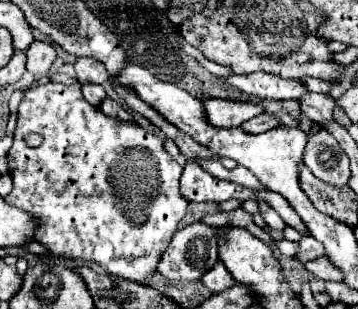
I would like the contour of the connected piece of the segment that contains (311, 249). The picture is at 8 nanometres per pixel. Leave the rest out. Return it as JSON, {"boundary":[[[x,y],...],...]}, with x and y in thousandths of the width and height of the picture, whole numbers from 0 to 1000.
{"boundary":[[[872,761],[844,767],[844,780],[832,786],[832,825],[827,825],[832,845],[855,851],[855,845],[877,845],[899,825],[911,825],[911,812],[905,812],[905,793],[894,793],[894,780],[883,780]]]}

